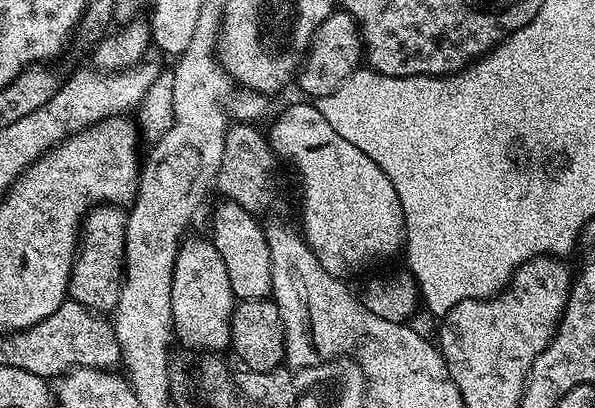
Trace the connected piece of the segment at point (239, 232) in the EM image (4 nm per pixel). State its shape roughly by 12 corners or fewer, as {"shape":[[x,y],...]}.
{"shape":[[220,201],[210,233],[239,302],[271,298],[254,213]]}

